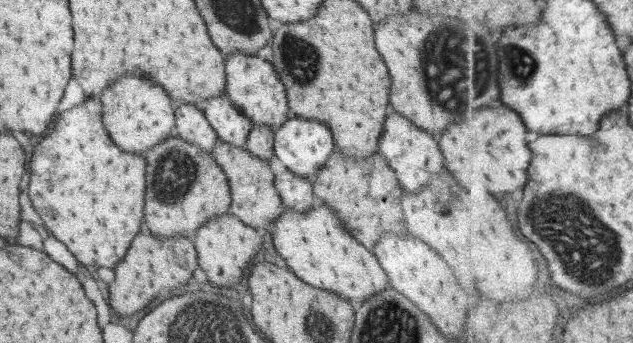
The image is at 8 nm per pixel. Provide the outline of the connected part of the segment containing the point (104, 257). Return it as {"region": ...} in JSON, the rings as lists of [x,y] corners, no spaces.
{"region":[[[87,99],[81,107],[59,113],[55,129],[37,143],[31,159],[29,197],[47,229],[67,245],[67,249],[83,263],[113,269],[127,253],[133,237],[141,229],[143,195],[145,195],[145,159],[141,155],[123,153],[111,143],[101,119],[101,101]]]}

